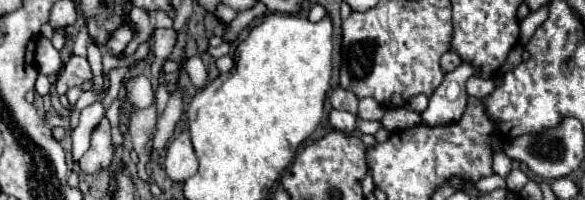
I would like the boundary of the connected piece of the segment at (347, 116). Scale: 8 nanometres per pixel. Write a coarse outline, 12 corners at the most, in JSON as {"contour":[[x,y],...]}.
{"contour":[[332,109],[330,123],[344,133],[356,131],[356,117],[348,111]]}

